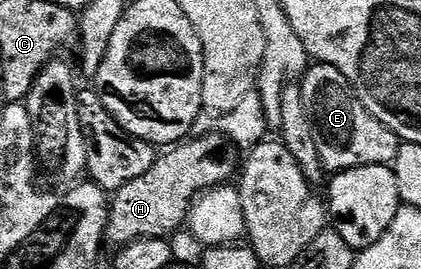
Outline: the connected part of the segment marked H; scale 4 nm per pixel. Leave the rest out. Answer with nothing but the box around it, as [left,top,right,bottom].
[107,134,241,247]

